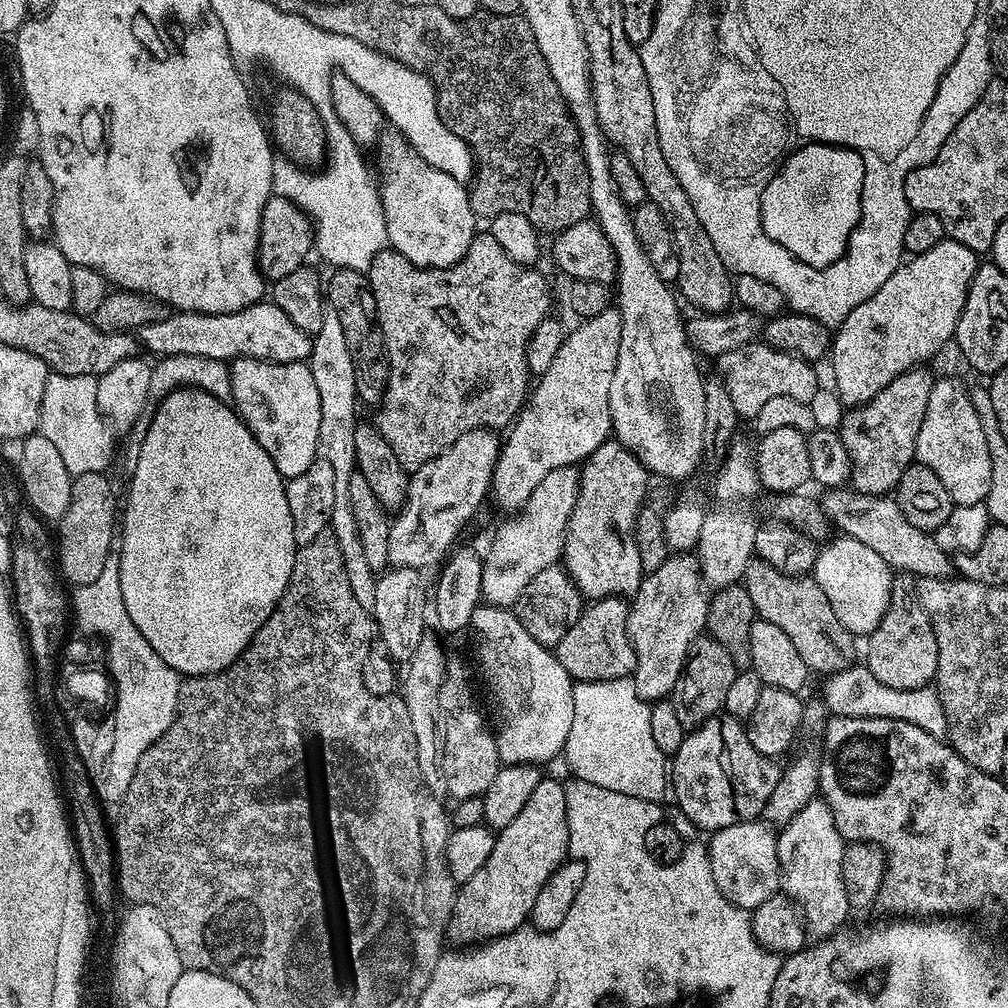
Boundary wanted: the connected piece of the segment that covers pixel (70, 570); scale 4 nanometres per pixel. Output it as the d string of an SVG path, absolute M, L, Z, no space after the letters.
M91 472L73 479L72 501L66 514L58 521L60 528L58 572L69 585L72 583L72 586L79 586L94 582L94 578L102 574L106 558L113 555L114 533L118 528L118 500L116 504L116 496L112 493L112 484L108 478L105 473Z

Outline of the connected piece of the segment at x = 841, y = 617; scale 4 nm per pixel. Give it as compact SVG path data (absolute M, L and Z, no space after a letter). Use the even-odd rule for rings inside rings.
M846 535L838 539L829 539L817 551L814 579L818 586L822 586L822 594L826 594L830 606L834 606L838 622L842 622L842 626L846 626L846 630L850 630L853 636L867 638L882 622L890 606L894 572L887 562L874 554L874 550L870 550L870 546L862 546L862 542Z

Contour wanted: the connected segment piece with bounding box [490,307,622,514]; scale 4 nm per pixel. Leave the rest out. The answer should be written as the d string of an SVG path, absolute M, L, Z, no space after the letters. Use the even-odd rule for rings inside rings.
M615 307L602 310L602 314L594 314L594 318L589 320L580 320L577 328L567 333L562 342L562 350L558 350L558 358L554 358L554 362L550 362L550 370L546 370L544 375L535 381L534 387L531 389L530 397L520 410L520 415L516 417L514 423L507 429L506 439L503 441L500 449L500 456L496 459L496 469L492 471L492 487L490 489L491 499L496 499L496 504L502 511L508 512L504 514L515 514L523 508L525 502L530 498L530 494L534 494L534 486L538 486L538 482L542 482L542 478L546 478L546 474L550 474L550 470L555 468L570 468L579 465L588 459L590 454L594 454L594 450L598 450L598 446L602 446L604 440L609 439L613 435L612 419L610 418L610 382L614 382L614 370L618 362L618 346L622 338L622 318L619 311Z

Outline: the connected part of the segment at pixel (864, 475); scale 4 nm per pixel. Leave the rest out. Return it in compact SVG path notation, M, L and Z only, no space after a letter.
M924 366L909 369L908 372L894 378L889 385L886 385L880 393L875 394L874 398L870 398L865 404L845 411L838 431L849 452L852 463L850 484L855 491L867 496L882 496L891 493L902 478L902 474L906 474L906 470L916 460L918 430L922 426L922 418L926 418L926 402L930 402L930 390L934 383L934 376L931 376L926 369L928 368Z

